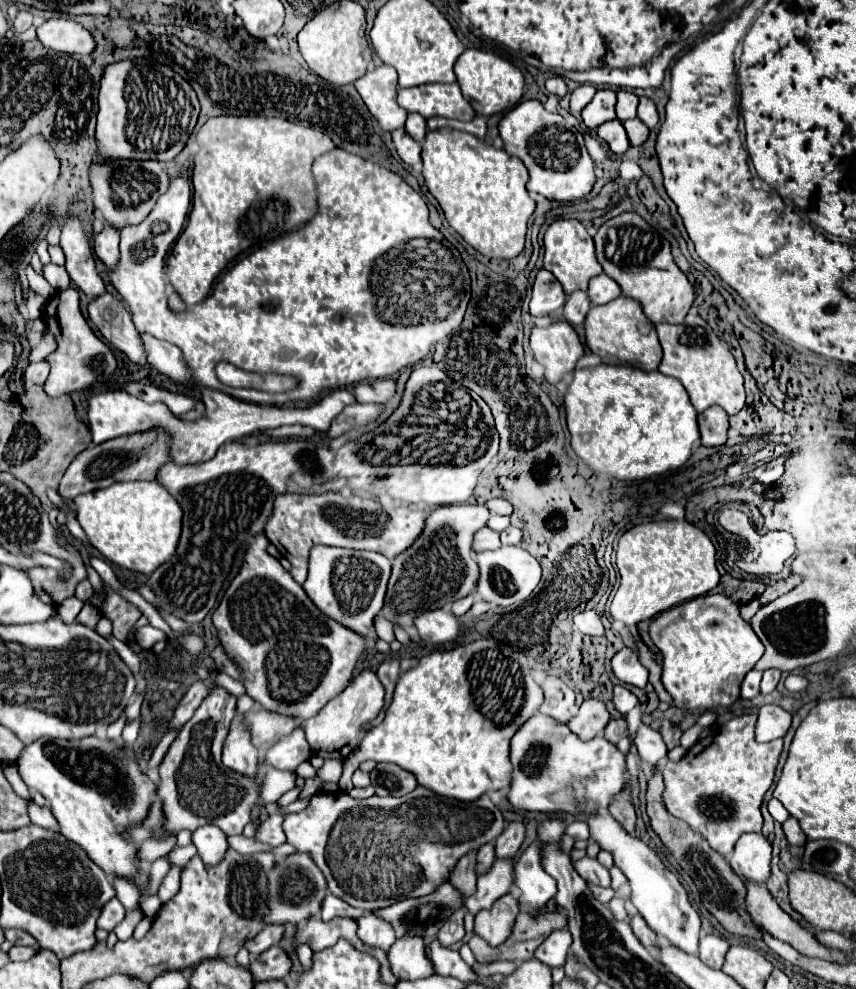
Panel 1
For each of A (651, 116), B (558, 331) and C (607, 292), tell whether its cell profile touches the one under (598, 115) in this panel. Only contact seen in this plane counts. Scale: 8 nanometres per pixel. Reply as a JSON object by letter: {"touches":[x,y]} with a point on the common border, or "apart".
{"A":"apart","B":"apart","C":"apart"}

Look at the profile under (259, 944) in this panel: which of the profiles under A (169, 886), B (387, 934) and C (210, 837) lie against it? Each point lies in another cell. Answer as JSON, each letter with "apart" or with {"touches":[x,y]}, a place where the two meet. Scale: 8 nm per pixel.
{"A":"apart","B":"apart","C":"apart"}

